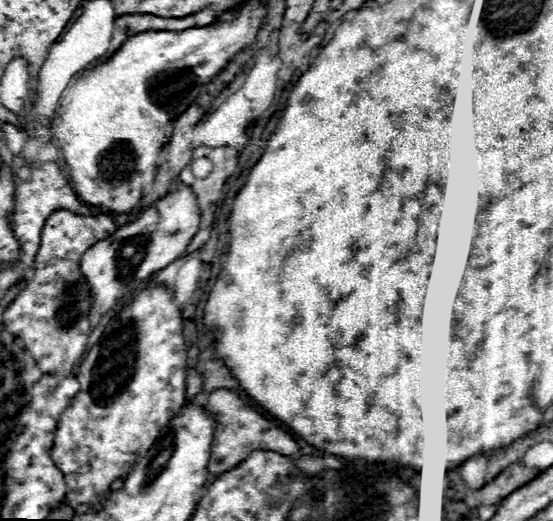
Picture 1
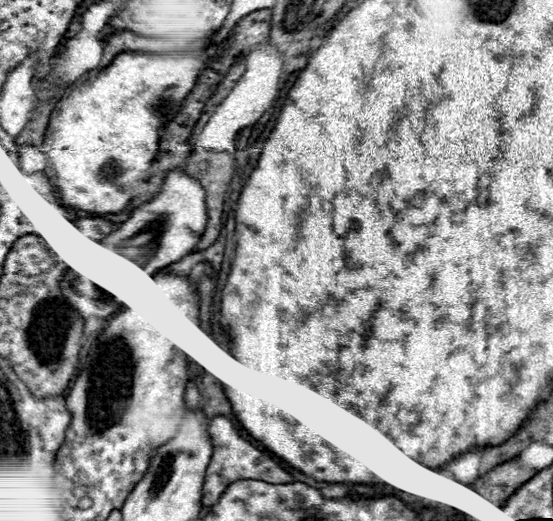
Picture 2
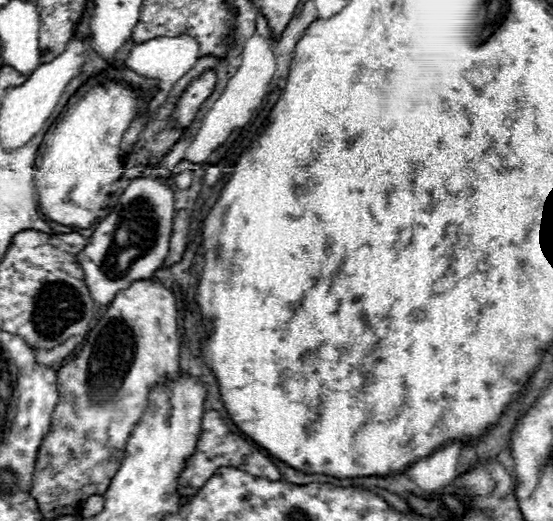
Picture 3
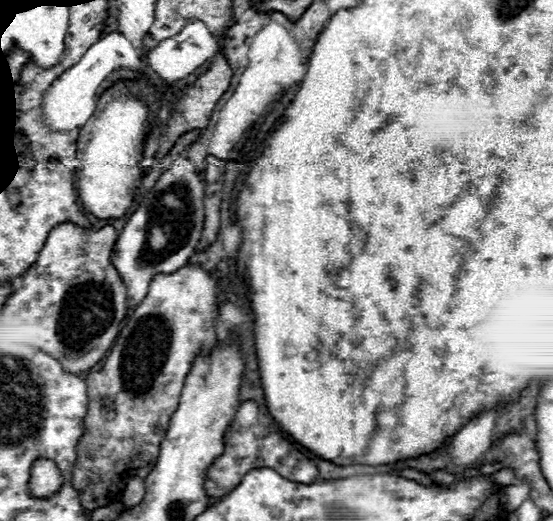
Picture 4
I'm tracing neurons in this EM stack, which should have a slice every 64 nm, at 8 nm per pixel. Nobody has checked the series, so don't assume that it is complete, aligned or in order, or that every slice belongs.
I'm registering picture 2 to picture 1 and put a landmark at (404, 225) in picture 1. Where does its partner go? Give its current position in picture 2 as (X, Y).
(395, 243)

